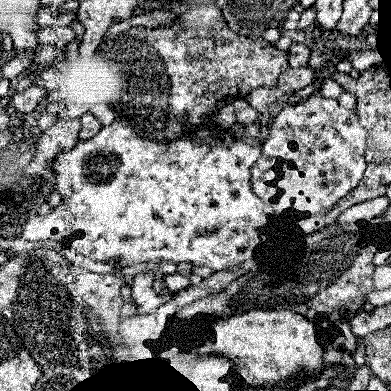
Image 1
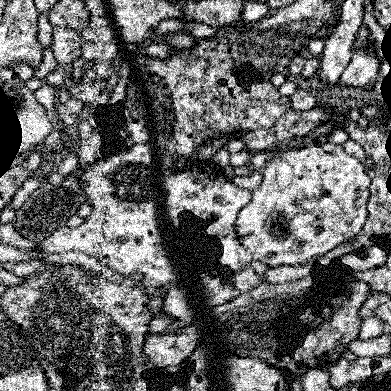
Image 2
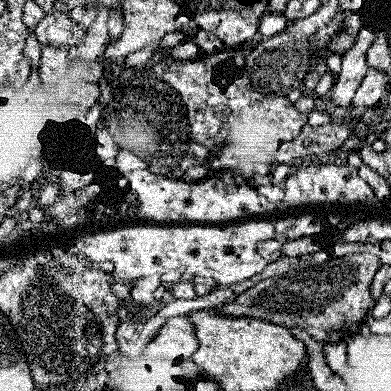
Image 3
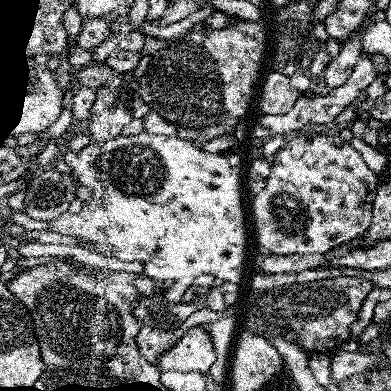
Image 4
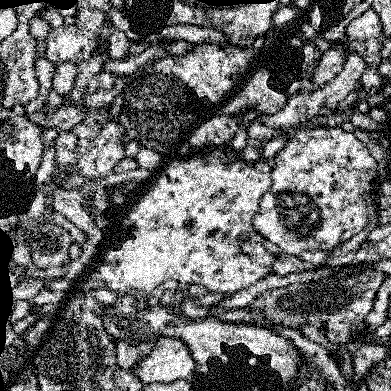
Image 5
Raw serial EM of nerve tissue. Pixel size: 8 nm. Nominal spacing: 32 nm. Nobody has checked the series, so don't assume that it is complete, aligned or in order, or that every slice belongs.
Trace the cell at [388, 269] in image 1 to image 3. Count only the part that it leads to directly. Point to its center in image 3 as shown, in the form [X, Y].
[385, 305]

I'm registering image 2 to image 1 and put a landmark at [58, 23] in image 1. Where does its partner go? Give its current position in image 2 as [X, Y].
[99, 38]

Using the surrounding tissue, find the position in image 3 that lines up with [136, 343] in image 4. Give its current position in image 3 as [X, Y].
[115, 341]

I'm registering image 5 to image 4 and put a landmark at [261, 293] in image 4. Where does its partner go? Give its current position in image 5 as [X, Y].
[279, 292]

